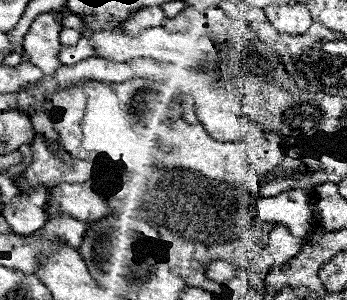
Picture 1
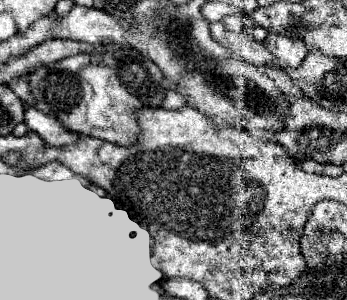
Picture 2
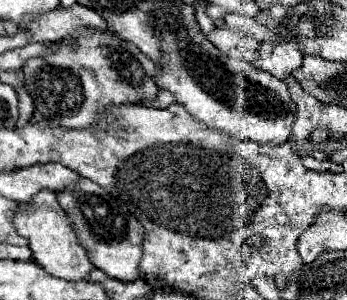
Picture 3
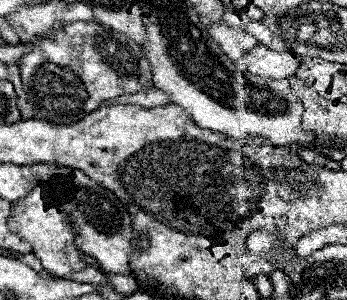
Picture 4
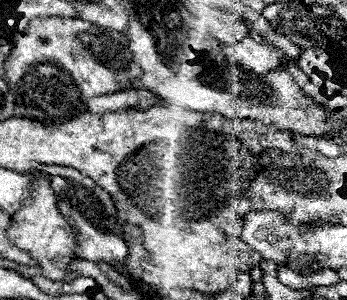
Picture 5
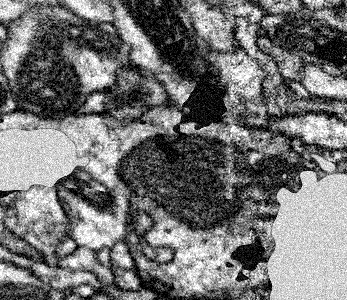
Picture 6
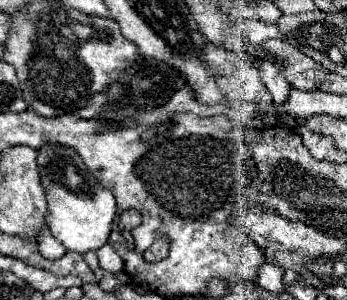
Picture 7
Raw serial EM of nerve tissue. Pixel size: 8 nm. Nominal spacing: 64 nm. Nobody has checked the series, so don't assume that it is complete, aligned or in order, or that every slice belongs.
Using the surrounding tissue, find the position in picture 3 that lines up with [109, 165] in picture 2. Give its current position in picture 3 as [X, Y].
[109, 165]

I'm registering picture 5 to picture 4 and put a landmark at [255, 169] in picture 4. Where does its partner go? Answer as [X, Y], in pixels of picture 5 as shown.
[249, 158]

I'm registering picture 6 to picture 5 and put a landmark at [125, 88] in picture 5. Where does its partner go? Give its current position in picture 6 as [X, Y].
[123, 85]

